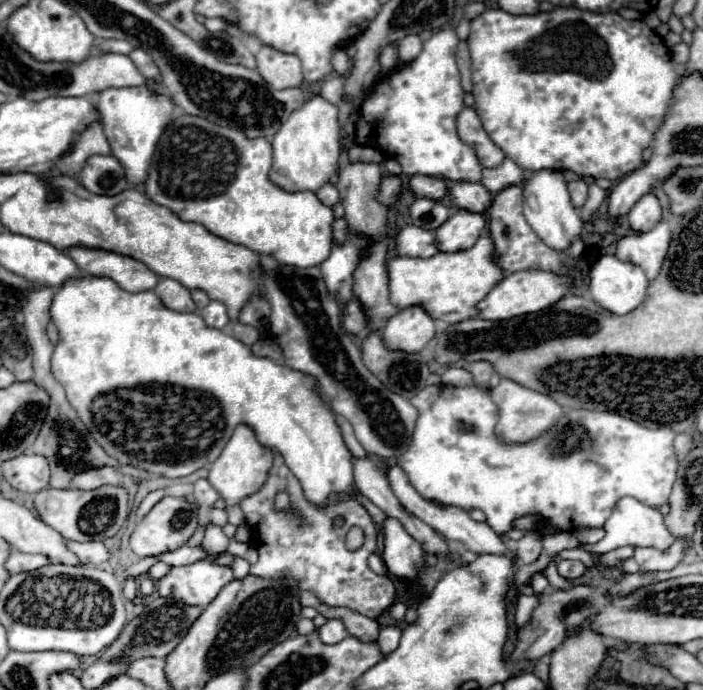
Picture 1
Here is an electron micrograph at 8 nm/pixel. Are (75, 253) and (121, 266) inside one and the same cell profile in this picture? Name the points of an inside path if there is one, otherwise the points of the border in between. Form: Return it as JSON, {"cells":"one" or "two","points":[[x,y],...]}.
{"cells":"one","points":[[102,259]]}

